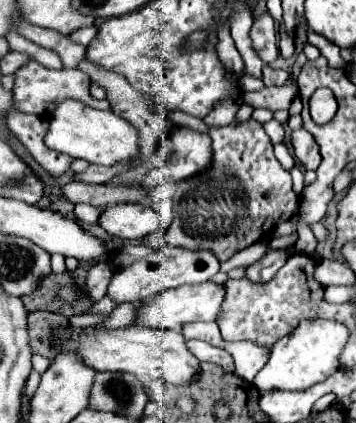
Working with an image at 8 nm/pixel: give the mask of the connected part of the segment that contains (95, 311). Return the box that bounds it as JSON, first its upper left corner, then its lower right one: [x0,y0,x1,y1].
[86,297,116,315]

